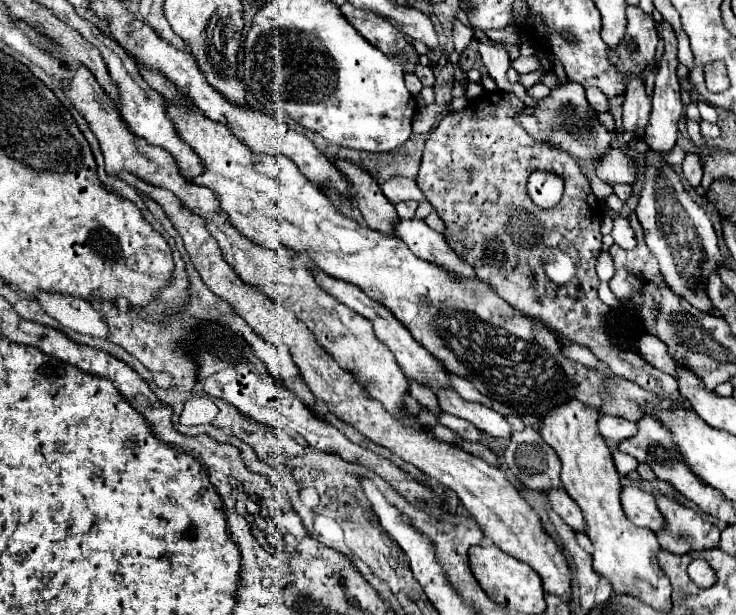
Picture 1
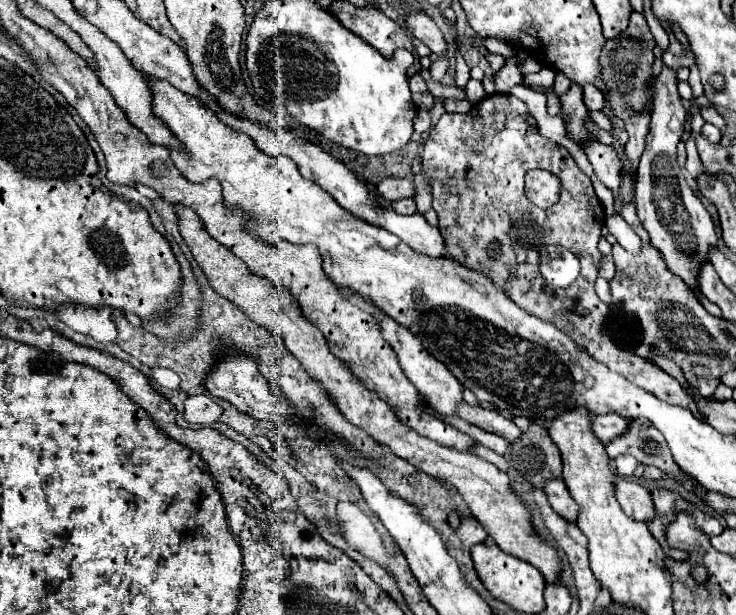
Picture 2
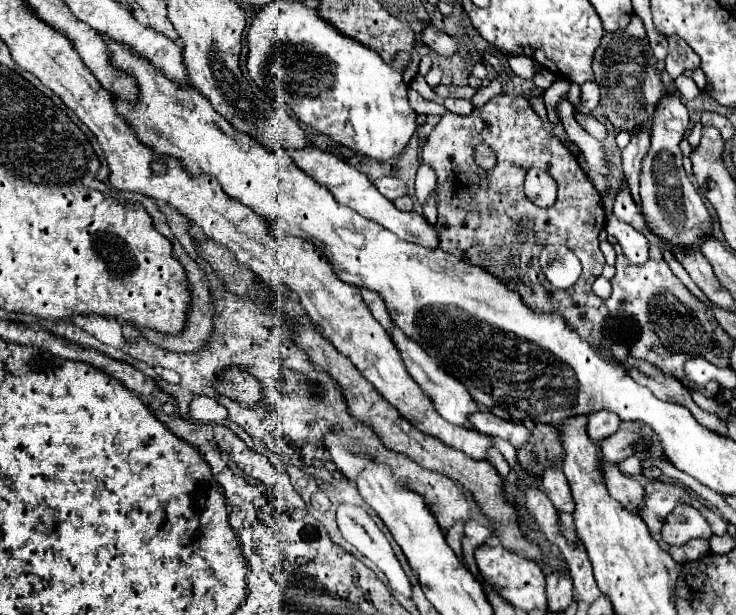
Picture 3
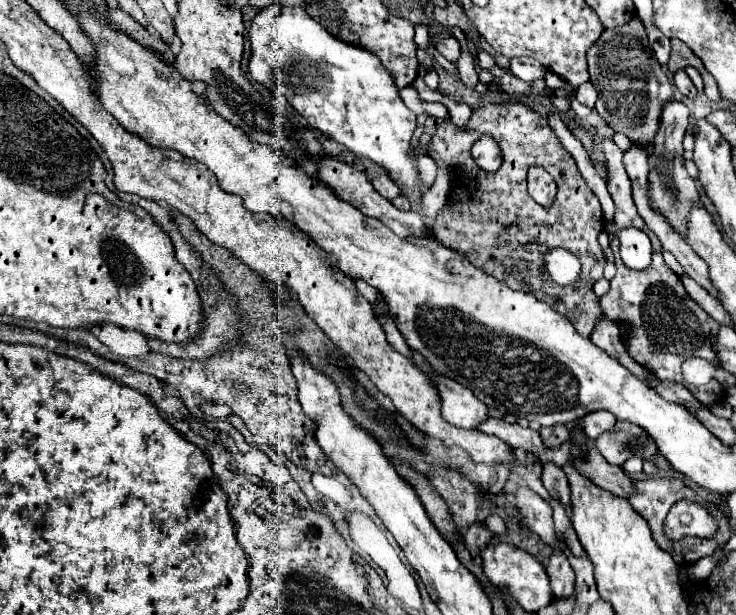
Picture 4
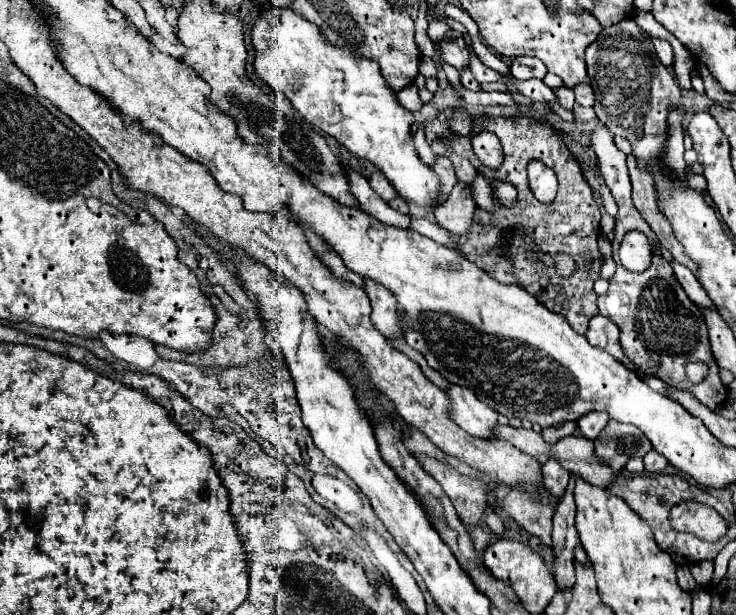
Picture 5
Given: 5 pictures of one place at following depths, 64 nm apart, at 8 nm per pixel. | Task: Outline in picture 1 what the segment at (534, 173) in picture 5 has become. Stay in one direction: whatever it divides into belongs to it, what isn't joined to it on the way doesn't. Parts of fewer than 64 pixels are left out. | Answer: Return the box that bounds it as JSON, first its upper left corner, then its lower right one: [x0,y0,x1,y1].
[528,170,562,208]

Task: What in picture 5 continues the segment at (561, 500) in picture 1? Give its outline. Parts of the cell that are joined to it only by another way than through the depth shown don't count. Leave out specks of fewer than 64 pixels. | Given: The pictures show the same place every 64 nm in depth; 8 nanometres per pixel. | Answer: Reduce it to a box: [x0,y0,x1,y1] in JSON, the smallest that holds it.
[542,458,570,496]

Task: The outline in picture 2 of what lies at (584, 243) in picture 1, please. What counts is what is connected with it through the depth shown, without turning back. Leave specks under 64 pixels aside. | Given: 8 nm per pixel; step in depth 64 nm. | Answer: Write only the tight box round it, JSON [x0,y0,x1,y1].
[422,94,704,420]

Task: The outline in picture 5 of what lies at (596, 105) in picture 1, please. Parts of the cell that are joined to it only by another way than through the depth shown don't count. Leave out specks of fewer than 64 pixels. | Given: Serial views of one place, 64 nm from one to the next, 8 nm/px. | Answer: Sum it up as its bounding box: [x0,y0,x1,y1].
[574,82,594,106]

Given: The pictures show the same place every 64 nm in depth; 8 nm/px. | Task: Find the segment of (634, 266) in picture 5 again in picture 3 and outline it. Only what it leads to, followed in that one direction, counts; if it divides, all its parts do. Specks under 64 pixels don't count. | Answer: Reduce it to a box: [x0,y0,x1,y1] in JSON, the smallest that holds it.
[606,216,648,264]

